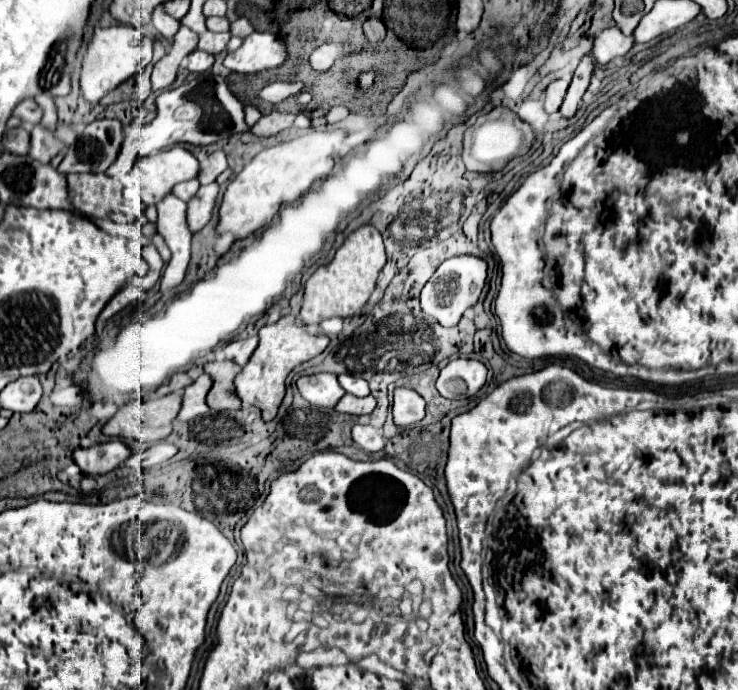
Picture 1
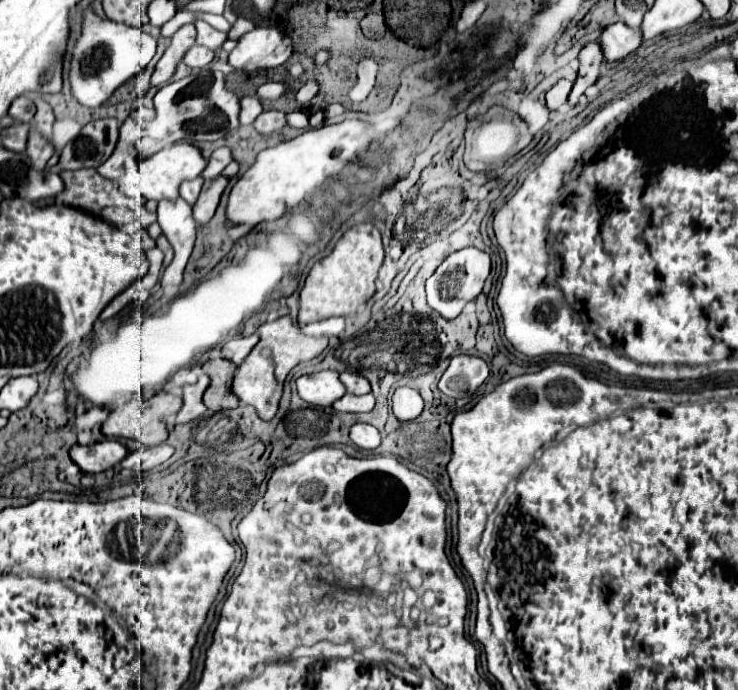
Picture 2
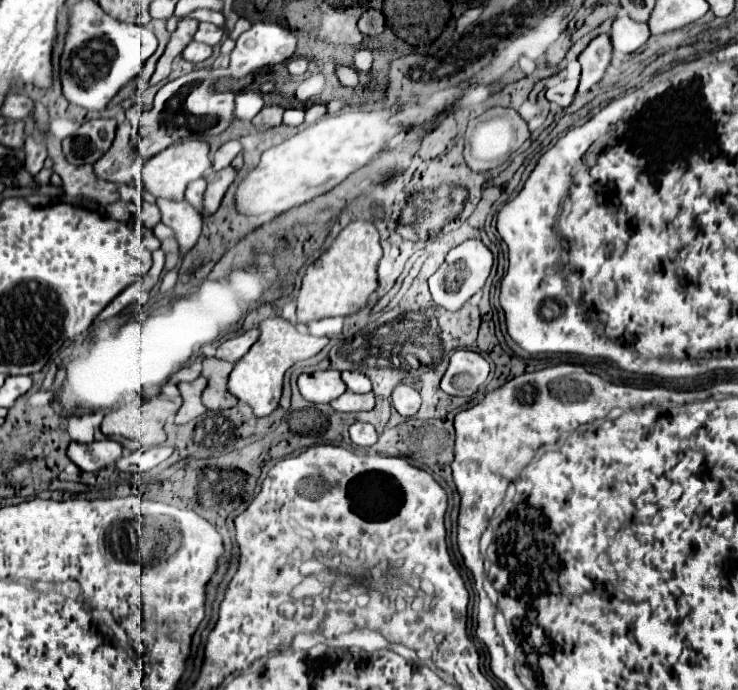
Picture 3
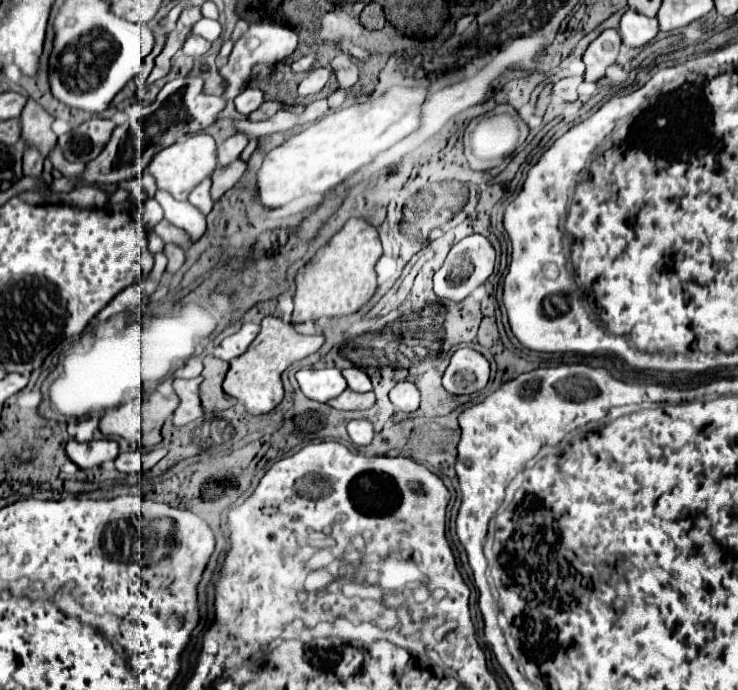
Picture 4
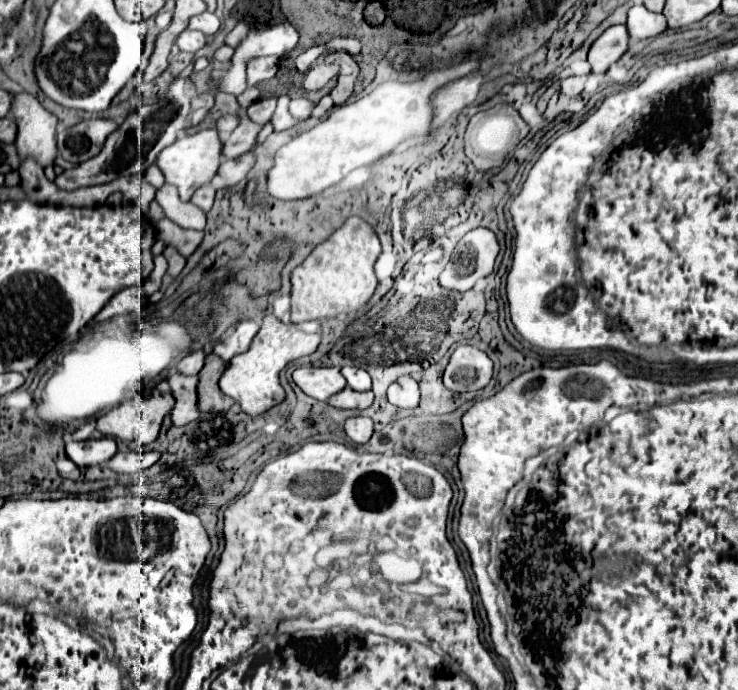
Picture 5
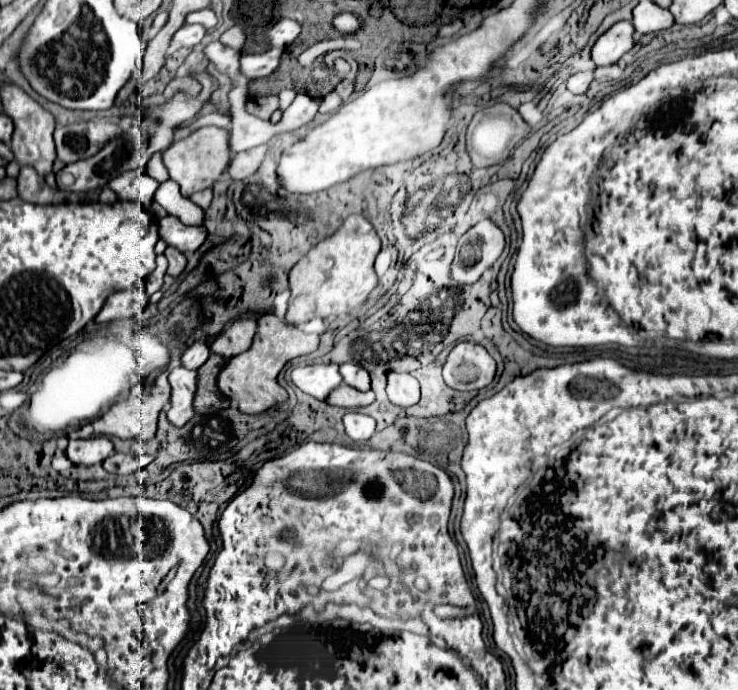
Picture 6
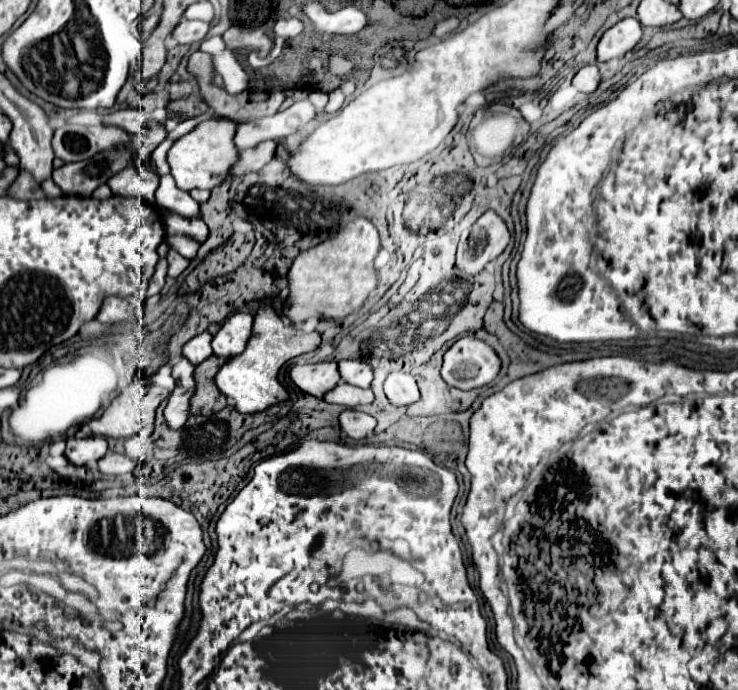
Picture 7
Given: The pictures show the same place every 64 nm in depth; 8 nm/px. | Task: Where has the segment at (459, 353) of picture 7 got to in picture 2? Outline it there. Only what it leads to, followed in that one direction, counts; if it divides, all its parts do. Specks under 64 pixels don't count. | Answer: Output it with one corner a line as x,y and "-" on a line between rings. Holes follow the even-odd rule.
458,354
450,360
450,366
440,378
438,388
452,398
472,396
478,390
478,386
488,378
488,374
490,368
482,358

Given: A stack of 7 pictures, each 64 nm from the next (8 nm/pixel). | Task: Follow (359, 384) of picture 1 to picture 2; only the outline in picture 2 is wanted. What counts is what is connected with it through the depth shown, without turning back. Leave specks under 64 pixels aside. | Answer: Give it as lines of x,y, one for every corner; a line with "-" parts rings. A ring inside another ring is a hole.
342,372
340,374
340,380
342,380
342,384
346,386
346,390
350,392
350,394
368,394
370,392
370,382
364,378
364,376
360,376
360,374
352,374
352,372

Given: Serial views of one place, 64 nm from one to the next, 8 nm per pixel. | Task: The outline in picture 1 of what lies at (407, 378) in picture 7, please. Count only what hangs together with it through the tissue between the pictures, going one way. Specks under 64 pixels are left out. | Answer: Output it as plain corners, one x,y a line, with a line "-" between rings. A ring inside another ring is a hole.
396,388
394,390
394,406
392,406
394,422
402,428
416,424
426,414
424,398
412,388

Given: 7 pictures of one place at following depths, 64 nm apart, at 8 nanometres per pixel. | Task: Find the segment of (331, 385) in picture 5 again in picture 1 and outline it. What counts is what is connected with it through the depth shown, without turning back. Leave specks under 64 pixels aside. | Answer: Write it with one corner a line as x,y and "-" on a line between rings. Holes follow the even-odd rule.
328,372
302,376
298,378
296,386
300,390
300,396
318,408
334,408
336,402
346,394
344,388
338,384
336,374

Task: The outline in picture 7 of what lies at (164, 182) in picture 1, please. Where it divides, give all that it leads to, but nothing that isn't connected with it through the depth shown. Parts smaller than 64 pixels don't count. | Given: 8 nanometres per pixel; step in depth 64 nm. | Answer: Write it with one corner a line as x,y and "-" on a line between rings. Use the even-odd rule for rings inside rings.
210,118
206,122
200,122
194,130
184,134
174,142
174,146
168,152
168,162
172,168
172,176
176,178
176,184
182,190
194,190
194,188
206,188
212,190
220,186
226,176
230,174
230,168
238,160
238,148
234,144
236,134
236,122
230,118

